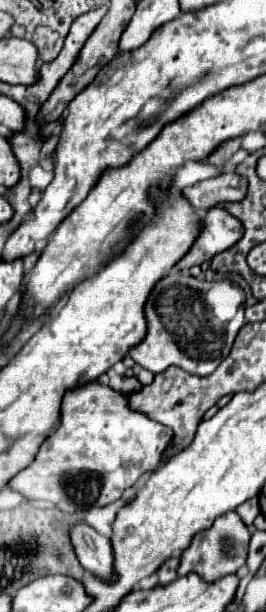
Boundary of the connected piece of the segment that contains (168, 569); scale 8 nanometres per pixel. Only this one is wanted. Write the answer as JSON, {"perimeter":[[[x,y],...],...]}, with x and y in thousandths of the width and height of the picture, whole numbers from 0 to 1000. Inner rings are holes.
{"perimeter":[[[647,910],[639,917],[624,917],[609,923],[609,930],[594,930],[594,956],[632,956],[647,953],[669,940],[662,940],[662,930],[669,930],[669,910]]]}

